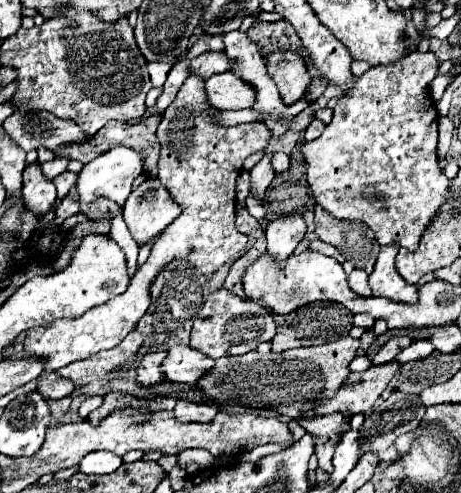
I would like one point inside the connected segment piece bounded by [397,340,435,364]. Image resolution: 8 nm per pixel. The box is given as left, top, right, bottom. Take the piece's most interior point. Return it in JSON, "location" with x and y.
{"location":[419,349]}

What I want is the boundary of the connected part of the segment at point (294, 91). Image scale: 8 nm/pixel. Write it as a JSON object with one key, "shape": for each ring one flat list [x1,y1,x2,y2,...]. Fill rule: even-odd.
{"shape":[[289,48,273,50,265,58,265,66,287,106,293,106,305,96,311,84,311,74,307,72,305,60,299,52,293,52]]}

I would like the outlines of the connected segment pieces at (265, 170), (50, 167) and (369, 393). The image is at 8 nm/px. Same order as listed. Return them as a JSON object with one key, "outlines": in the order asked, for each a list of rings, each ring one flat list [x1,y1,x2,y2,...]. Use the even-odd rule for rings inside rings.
{"outlines":[[[273,148,265,150,265,156,259,160,259,164,251,170,251,192,257,198,265,196,267,186,271,184,271,180,275,178,273,166,271,166,271,156,273,156]],[[55,156,55,160,49,160,49,162,41,164,41,166,43,166,45,176,53,180,55,176,59,176,59,174,63,174,63,172,67,170,67,164,69,164,69,158,65,158,65,156]],[[391,362,391,364,381,364,381,366,371,366,365,372,353,372,351,380,347,380,347,388,341,388,335,398,325,402,323,406,311,410,305,414,305,418,311,416,323,416,331,412,371,412,373,404,377,398,383,394,391,378,399,372,401,364]]]}

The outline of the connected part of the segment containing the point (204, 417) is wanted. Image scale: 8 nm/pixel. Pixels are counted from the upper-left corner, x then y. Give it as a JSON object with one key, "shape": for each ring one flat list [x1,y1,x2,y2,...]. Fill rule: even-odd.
{"shape":[[177,400,175,406,175,416,183,422,211,422,217,412,219,408,213,404,197,404,189,400]]}

